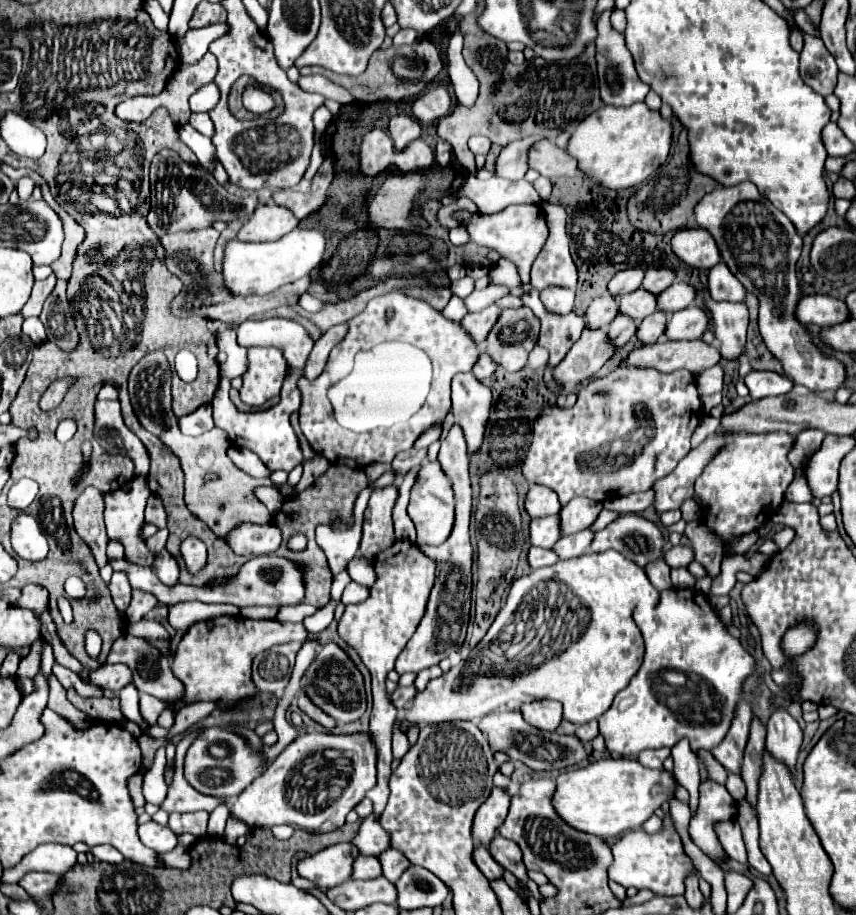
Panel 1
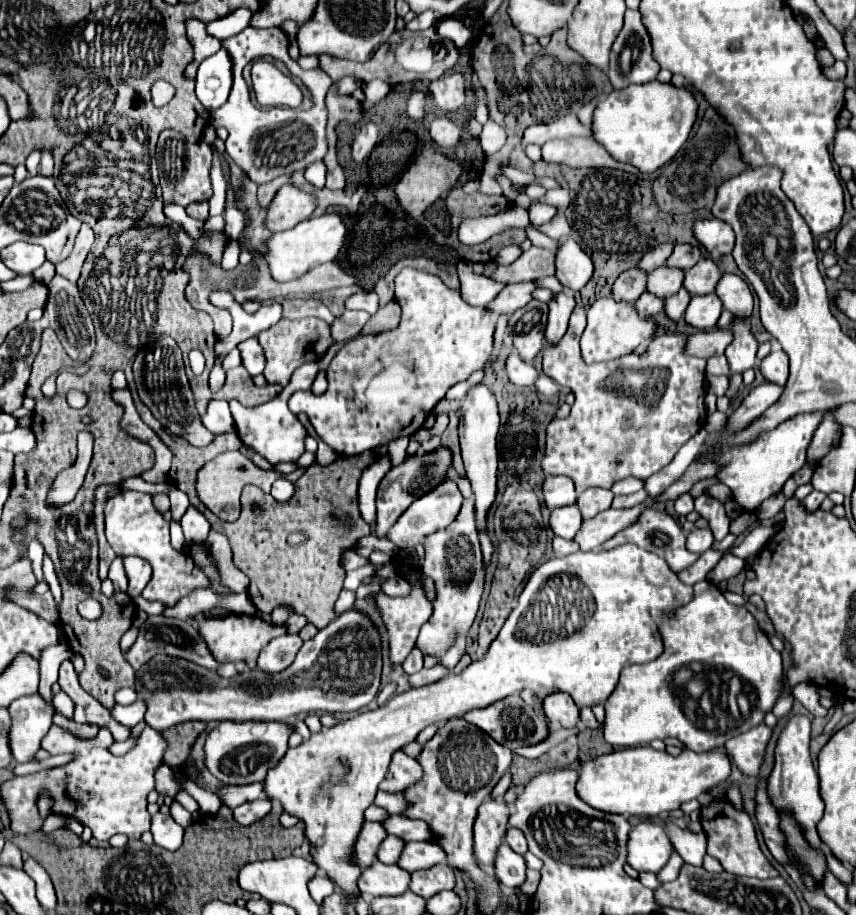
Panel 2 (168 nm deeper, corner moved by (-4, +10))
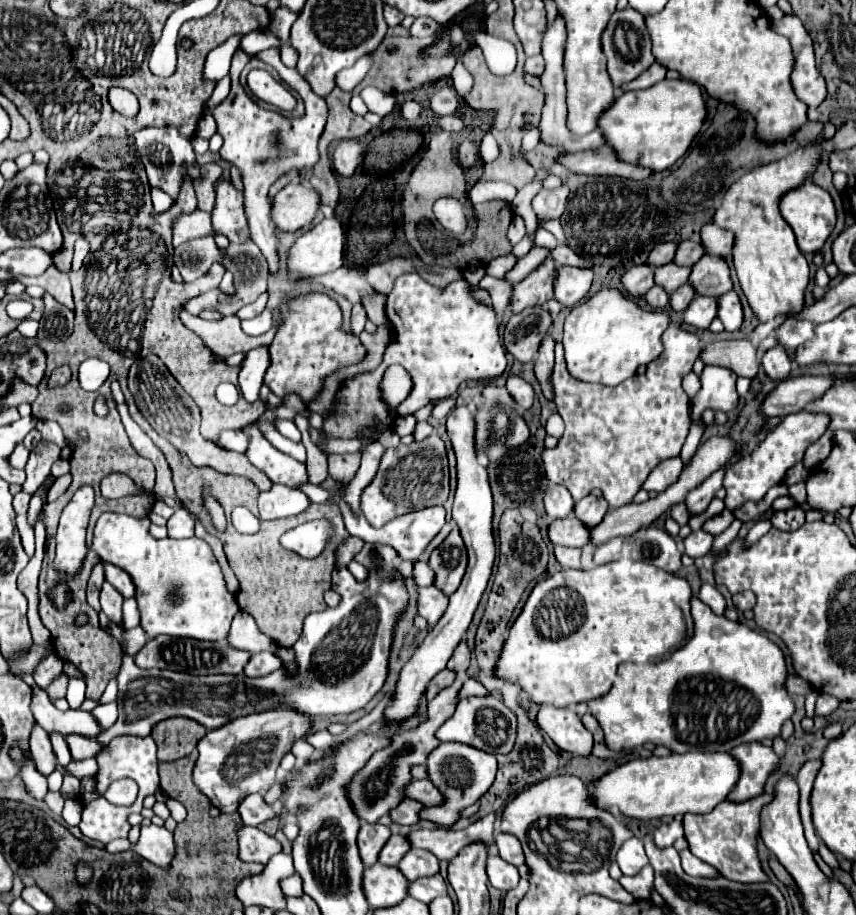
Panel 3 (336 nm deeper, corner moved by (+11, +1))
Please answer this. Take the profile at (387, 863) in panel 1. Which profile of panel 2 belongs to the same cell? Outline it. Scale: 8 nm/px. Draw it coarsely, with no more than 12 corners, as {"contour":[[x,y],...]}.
{"contour":[[408,841],[398,865],[412,873],[446,855],[438,845]]}

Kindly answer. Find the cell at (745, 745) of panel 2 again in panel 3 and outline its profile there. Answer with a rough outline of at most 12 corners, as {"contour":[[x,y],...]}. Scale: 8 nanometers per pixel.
{"contour":[[749,742],[731,752],[741,778],[729,800],[745,802],[763,794],[779,768],[773,748]]}

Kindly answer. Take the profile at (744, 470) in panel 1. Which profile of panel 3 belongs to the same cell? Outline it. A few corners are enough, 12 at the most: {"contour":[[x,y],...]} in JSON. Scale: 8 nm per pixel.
{"contour":[[827,414],[785,416],[727,468],[725,506],[761,500],[829,428]]}

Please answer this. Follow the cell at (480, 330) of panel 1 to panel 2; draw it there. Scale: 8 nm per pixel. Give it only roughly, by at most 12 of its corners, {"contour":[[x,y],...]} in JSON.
{"contour":[[532,281],[508,285],[486,305],[492,315],[512,315],[530,297]]}

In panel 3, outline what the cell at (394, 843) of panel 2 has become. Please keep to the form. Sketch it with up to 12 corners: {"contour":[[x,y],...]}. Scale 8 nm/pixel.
{"contour":[[395,834],[383,846],[379,862],[397,866],[409,852],[409,838]]}

